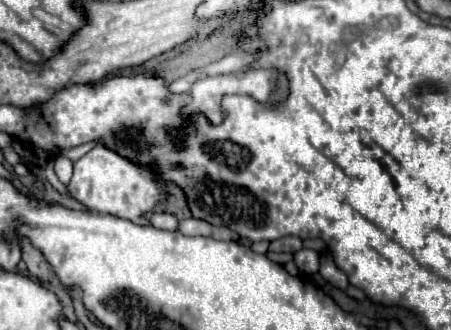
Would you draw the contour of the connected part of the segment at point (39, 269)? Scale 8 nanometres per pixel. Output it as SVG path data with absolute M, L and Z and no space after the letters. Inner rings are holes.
M16 234L16 240L20 244L22 260L26 262L26 268L30 270L30 274L36 276L38 280L50 280L50 266L44 260L44 256L40 254L40 250L36 250L32 246L32 242L28 242L28 238L22 236L22 234Z

